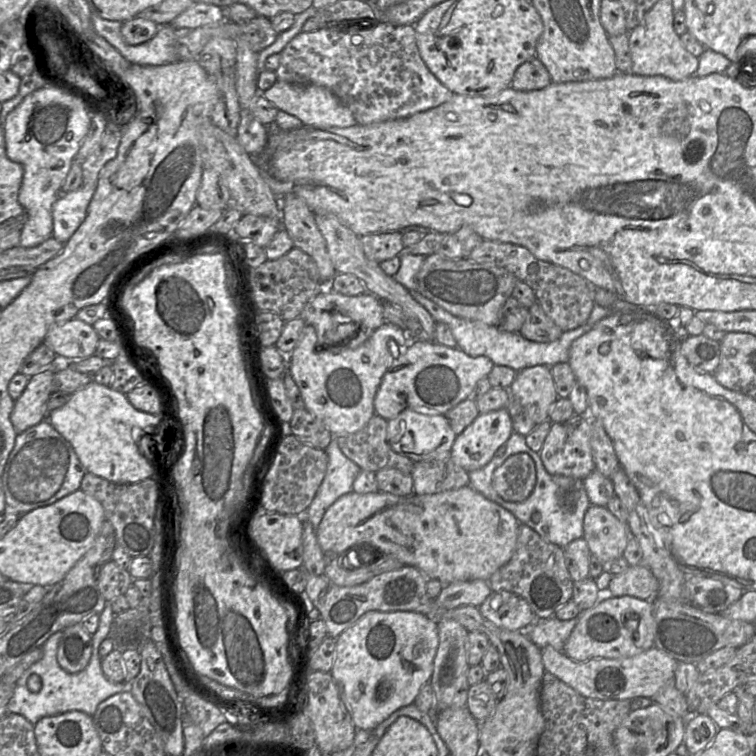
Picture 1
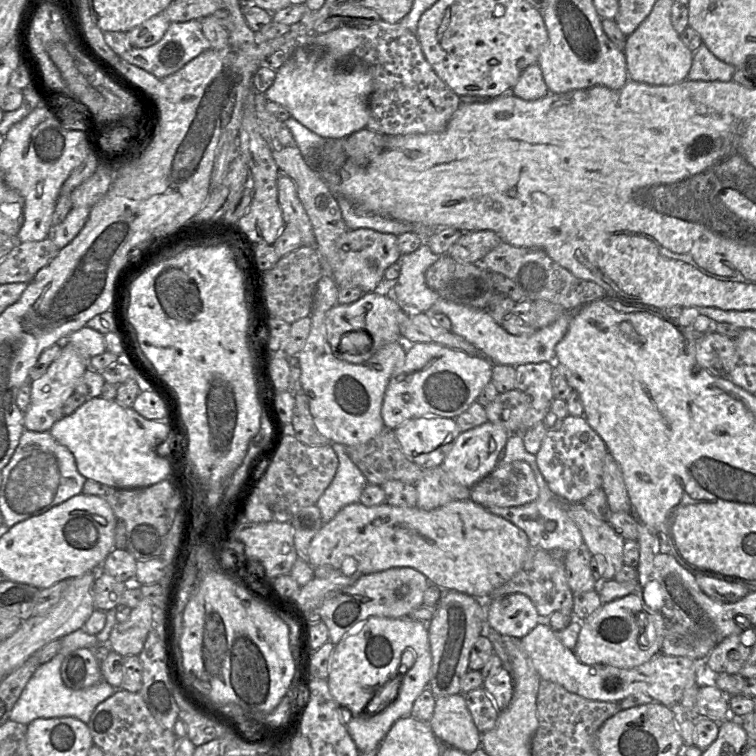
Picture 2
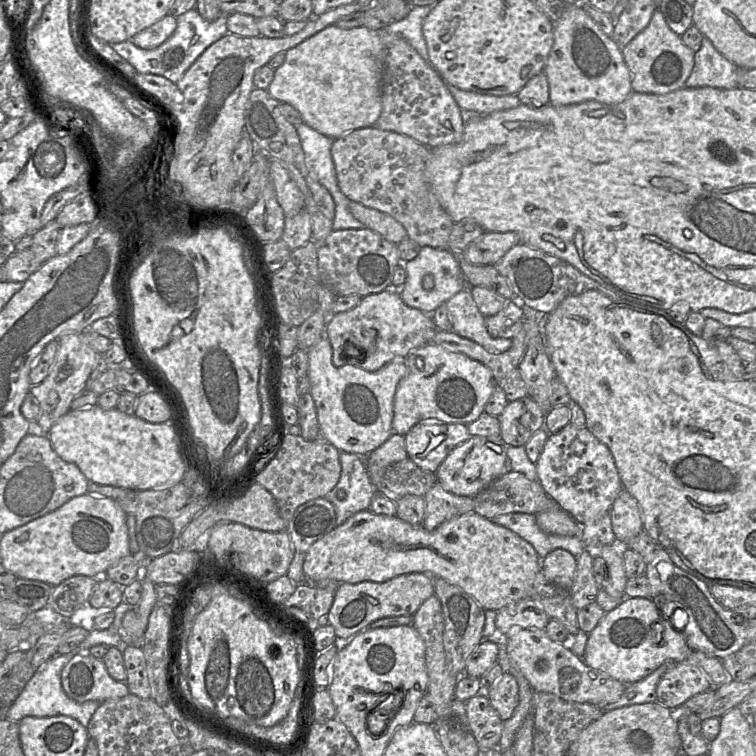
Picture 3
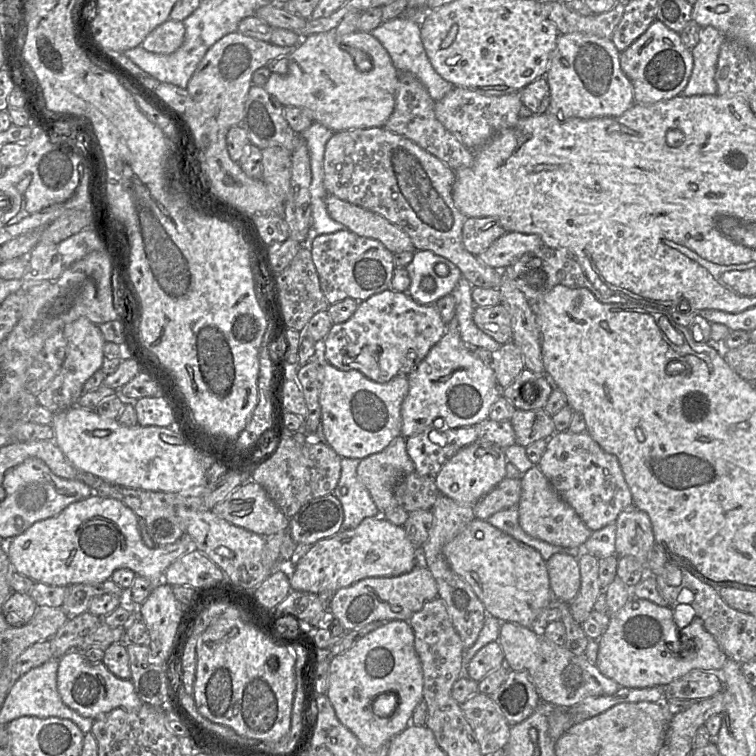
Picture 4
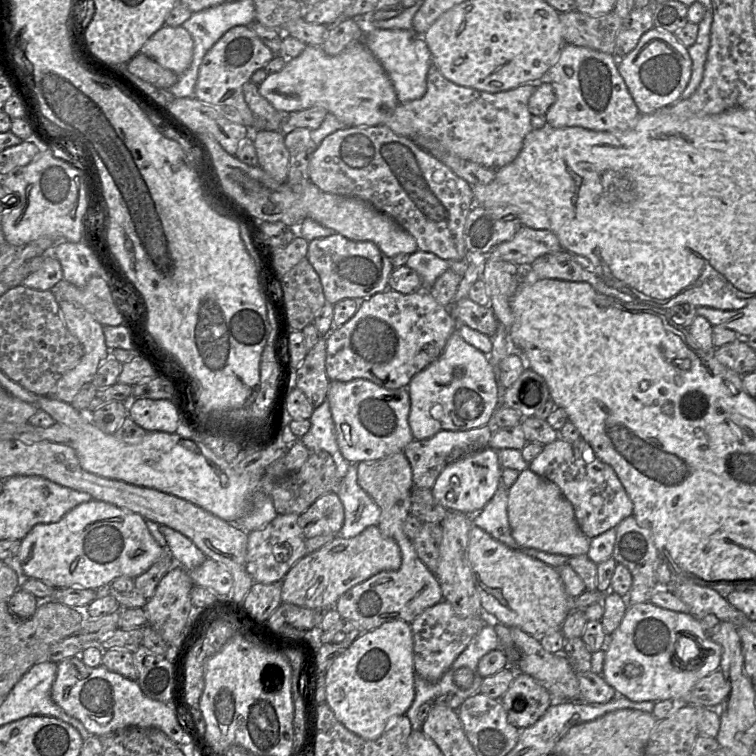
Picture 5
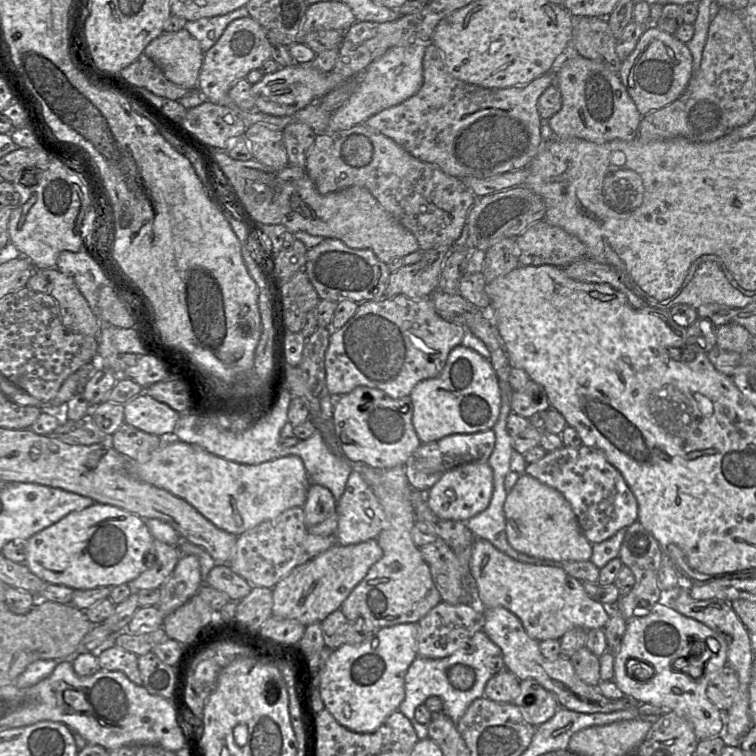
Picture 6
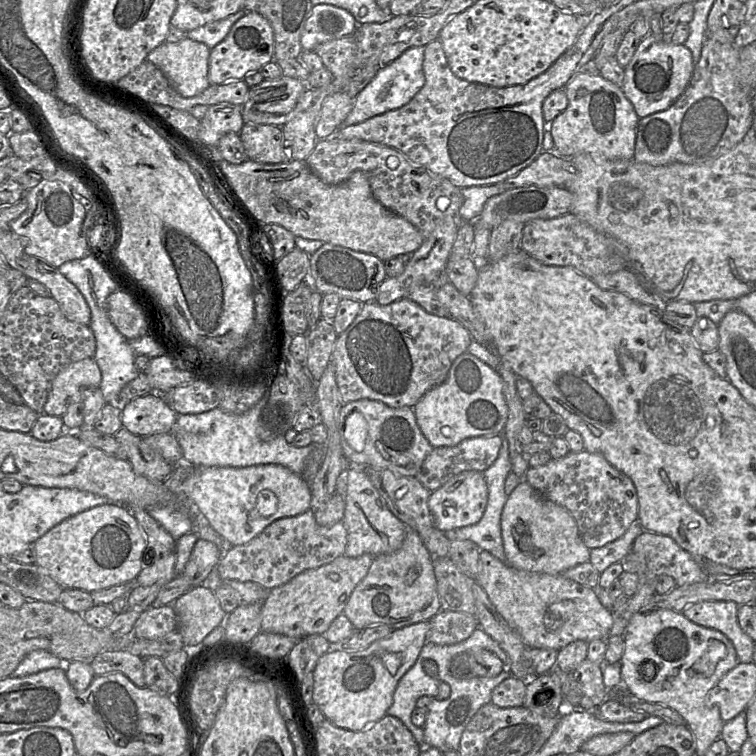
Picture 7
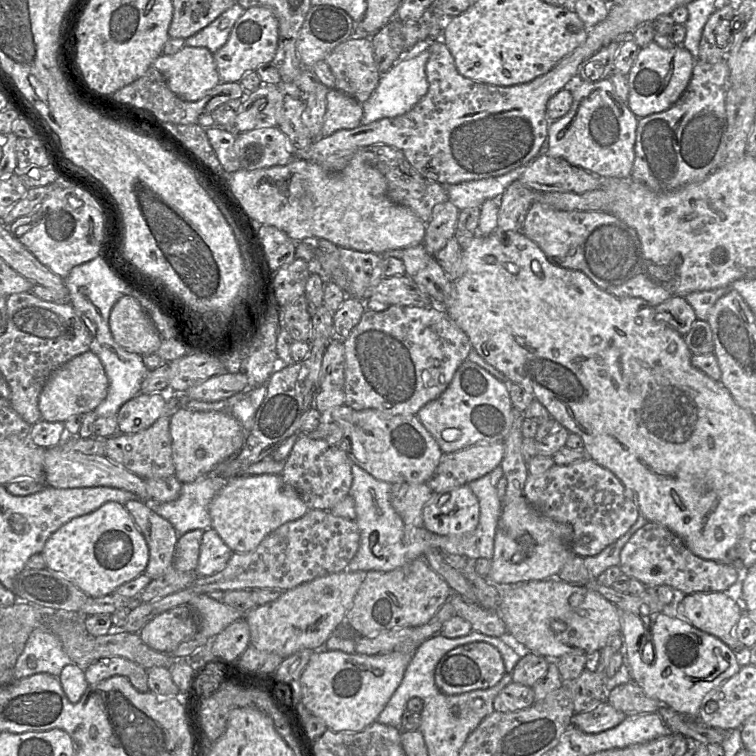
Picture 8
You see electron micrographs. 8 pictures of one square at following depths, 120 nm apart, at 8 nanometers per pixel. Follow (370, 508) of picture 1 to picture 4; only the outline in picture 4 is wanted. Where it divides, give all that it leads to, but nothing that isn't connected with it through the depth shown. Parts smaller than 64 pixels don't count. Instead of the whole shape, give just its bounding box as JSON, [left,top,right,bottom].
[289,516,553,626]

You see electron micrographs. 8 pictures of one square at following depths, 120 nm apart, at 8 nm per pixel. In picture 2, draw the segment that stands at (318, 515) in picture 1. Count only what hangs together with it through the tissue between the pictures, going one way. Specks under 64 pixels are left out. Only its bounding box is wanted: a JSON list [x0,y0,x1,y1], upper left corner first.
[315,444,367,524]

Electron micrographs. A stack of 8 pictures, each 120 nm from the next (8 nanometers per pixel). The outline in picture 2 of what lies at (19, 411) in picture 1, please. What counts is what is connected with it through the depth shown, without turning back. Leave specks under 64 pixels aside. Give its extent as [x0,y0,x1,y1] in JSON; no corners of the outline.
[24,341,90,432]

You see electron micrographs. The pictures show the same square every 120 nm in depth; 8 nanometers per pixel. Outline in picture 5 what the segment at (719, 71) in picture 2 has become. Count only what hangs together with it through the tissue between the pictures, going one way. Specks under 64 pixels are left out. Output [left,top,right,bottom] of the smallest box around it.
[681,7,713,99]

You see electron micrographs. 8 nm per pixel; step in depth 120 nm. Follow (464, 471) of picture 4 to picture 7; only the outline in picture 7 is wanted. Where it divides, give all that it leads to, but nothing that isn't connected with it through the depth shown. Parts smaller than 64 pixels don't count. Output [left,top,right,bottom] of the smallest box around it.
[428,471,488,532]

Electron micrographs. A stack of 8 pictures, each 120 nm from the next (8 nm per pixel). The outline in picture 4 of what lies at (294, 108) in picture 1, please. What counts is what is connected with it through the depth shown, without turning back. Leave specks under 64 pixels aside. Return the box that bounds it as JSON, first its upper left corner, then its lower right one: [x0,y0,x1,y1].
[264,30,398,133]

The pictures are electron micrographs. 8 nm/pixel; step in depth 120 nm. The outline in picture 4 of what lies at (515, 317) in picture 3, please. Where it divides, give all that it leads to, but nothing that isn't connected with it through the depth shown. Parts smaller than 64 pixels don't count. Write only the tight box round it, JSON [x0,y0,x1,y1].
[475,304,512,345]

